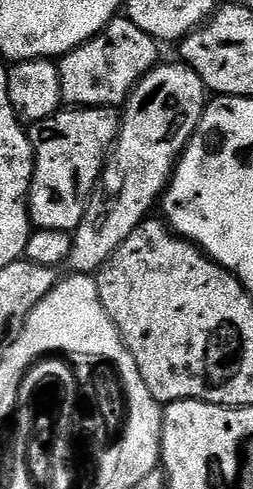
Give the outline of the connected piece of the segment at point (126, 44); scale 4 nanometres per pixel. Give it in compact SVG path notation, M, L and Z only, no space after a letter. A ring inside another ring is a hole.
M116 17L94 39L89 39L84 45L72 49L67 55L57 60L58 72L60 73L60 93L63 104L71 108L76 107L112 107L121 108L134 92L136 86L149 71L159 66L158 50L160 44L144 29L136 29L132 20L125 17Z

